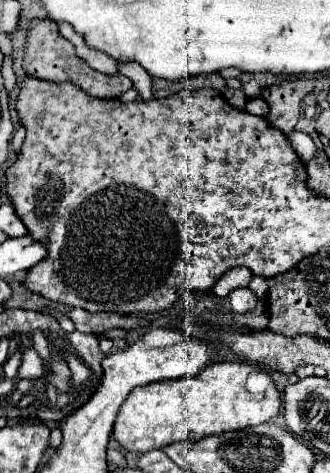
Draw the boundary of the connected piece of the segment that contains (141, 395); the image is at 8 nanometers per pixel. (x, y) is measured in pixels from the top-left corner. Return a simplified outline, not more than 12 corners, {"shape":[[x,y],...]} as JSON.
{"shape":[[260,366],[134,388],[112,436],[144,454],[278,414]]}

